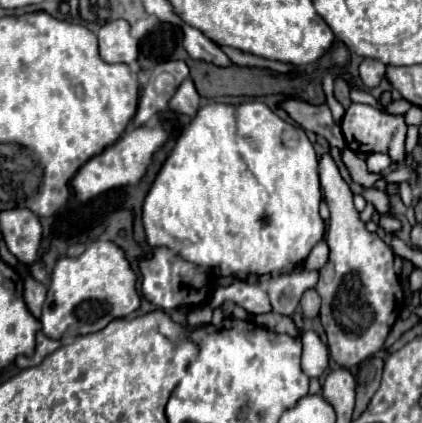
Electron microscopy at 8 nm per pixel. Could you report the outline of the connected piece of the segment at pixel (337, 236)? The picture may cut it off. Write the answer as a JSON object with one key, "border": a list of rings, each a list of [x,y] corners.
{"border":[[[329,154],[319,162],[319,178],[325,202],[331,210],[327,228],[327,244],[331,250],[329,264],[319,270],[319,282],[315,286],[321,296],[319,318],[327,334],[331,358],[343,368],[353,368],[383,348],[403,308],[403,290],[393,272],[391,248],[375,232],[367,232],[365,222],[359,220],[359,212],[353,206],[353,192]]]}

